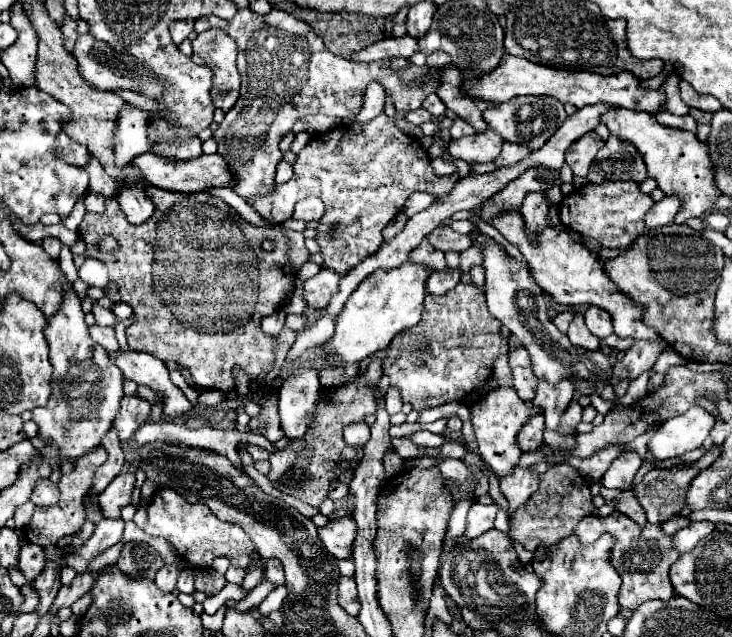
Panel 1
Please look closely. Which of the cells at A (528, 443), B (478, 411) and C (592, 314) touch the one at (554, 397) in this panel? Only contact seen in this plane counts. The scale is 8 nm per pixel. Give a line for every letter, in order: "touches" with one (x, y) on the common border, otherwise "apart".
A: touches (544, 420)
B: touches (538, 406)
C: apart

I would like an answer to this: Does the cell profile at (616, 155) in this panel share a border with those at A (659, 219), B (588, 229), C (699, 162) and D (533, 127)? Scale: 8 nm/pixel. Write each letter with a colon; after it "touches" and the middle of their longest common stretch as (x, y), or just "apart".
A: apart
B: touches (614, 180)
C: touches (635, 149)
D: apart

